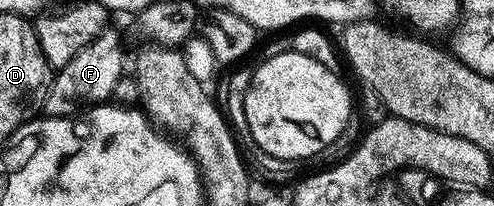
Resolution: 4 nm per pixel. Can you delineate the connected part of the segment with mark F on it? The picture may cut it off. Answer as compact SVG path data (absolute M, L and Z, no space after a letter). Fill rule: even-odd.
M107 28L107 36L100 34L91 40L83 52L75 52L75 56L71 56L71 60L67 60L67 64L52 75L45 97L44 113L51 118L72 118L94 104L108 103L112 99L116 82L122 78L121 65L124 62L125 54L121 51L118 31Z

